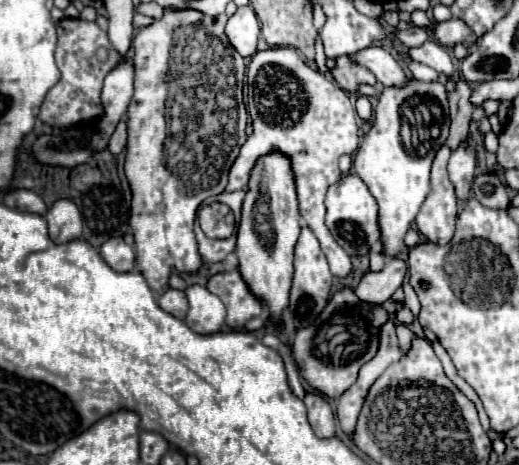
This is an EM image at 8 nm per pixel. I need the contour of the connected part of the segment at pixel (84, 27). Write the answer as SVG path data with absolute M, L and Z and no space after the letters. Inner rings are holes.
M62 18L58 22L58 48L56 48L56 64L60 68L62 78L50 92L40 108L38 118L56 128L70 128L78 124L88 124L102 114L102 80L104 76L120 62L120 54L108 40L108 34L96 26L96 22L86 22L80 18ZM104 46L110 48L110 58L100 62L96 58L96 50Z

